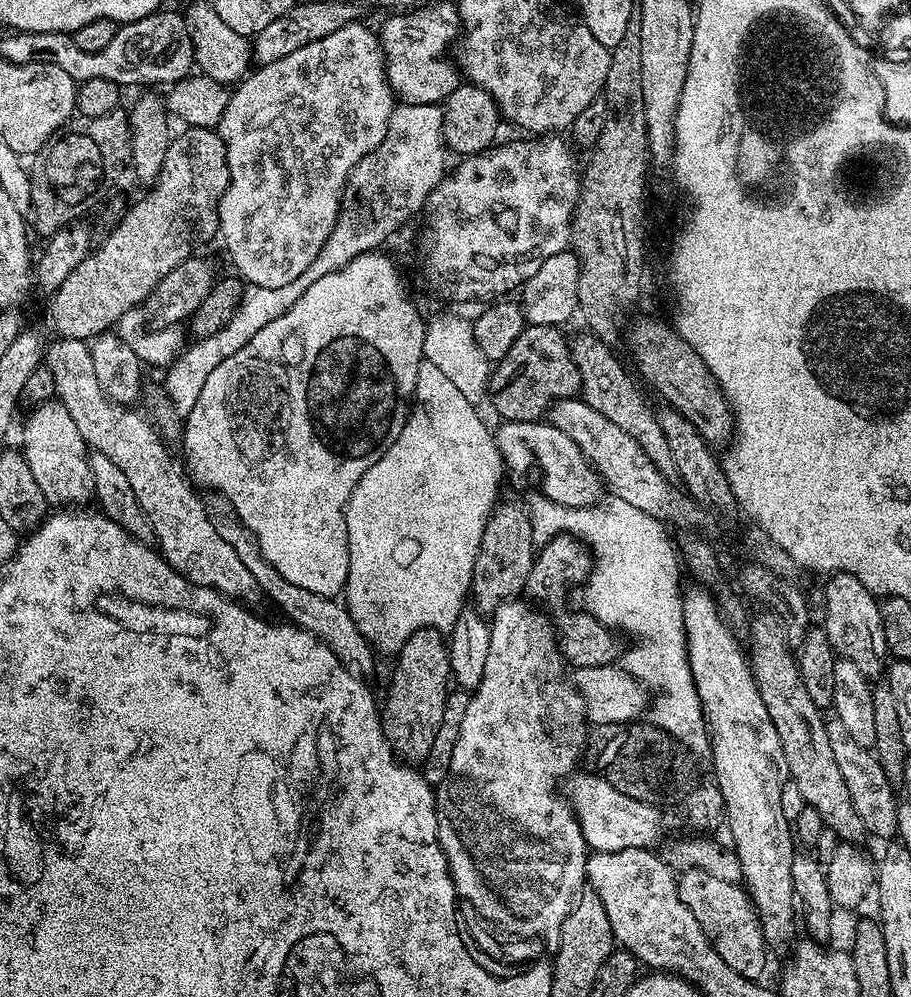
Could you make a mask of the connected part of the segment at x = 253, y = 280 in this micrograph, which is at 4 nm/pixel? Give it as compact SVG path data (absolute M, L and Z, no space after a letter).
M364 22L345 24L334 34L327 34L316 42L295 50L286 58L269 65L261 64L255 70L249 71L243 80L239 81L231 89L226 106L226 114L222 114L218 131L226 146L226 158L228 159L228 185L222 194L220 203L220 230L219 235L224 236L224 244L228 247L228 256L237 273L249 285L258 287L287 286L305 273L306 268L318 257L318 252L330 238L334 230L336 219L342 207L344 199L344 187L348 184L348 176L362 158L369 156L383 141L388 133L388 123L394 107L394 93L388 84L388 76L384 72L384 51L380 49L380 42L375 31L372 32L364 25Z

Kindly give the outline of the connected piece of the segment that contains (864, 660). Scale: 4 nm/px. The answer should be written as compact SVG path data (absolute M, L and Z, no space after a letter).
M833 572L825 580L828 581L824 584L822 627L833 652L839 659L854 662L854 666L858 666L858 670L862 670L866 677L875 678L879 672L881 675L890 657L877 597L852 574Z

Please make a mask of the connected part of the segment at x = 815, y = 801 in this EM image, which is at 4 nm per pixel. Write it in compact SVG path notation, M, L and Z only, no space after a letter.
M760 610L750 624L751 620L747 625L746 655L752 665L752 677L758 686L758 694L762 694L762 702L766 702L766 710L770 710L770 722L774 722L774 730L778 730L788 774L798 786L801 801L818 810L824 826L834 830L841 841L860 842L866 836L864 823L862 818L858 818L858 810L854 810L846 782L842 782L842 770L838 770L838 762L834 762L825 713L814 706L806 690L806 682L802 682L797 657L793 649L792 652L788 649L785 625L771 610Z

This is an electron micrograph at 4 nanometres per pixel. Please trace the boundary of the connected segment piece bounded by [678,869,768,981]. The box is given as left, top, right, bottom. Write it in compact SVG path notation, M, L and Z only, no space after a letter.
M702 869L685 871L679 877L678 887L680 897L686 906L690 906L690 914L698 918L698 926L710 938L714 950L738 974L742 974L748 980L759 981L760 976L768 968L768 956L764 943L764 931L760 925L760 915L756 913L756 907L752 905L752 897L739 883L731 884L714 878Z

